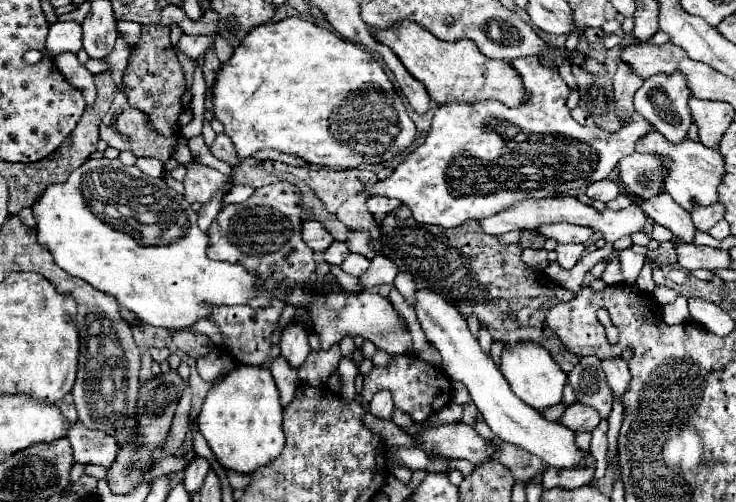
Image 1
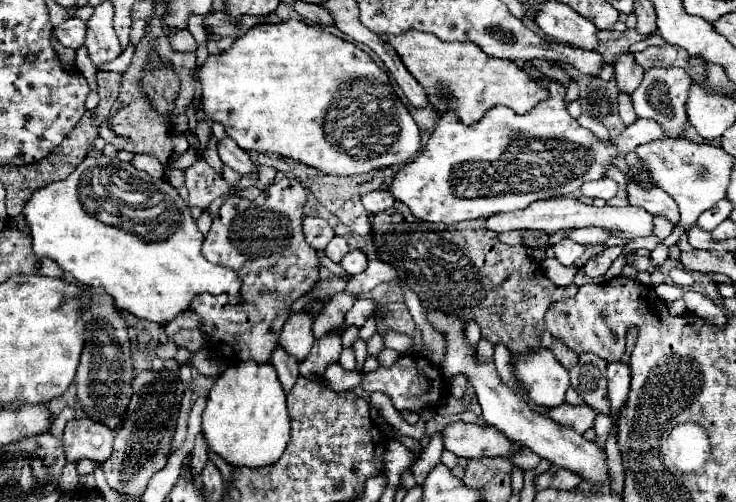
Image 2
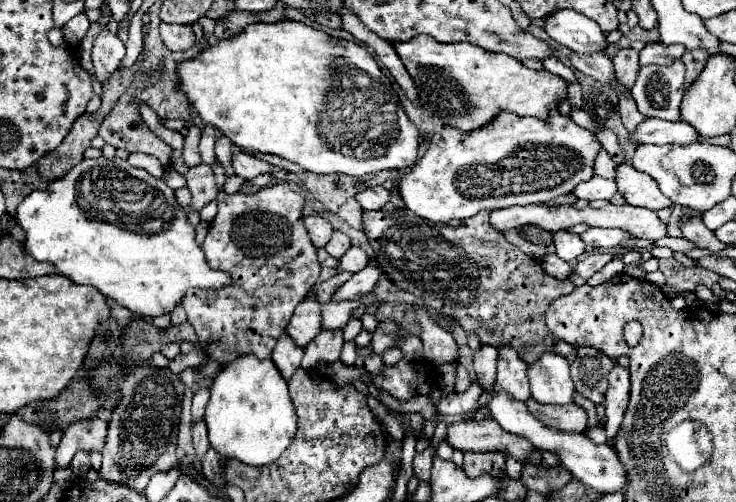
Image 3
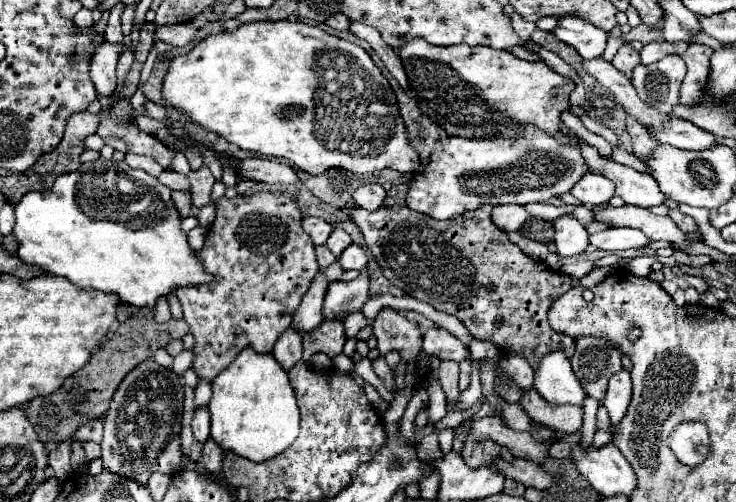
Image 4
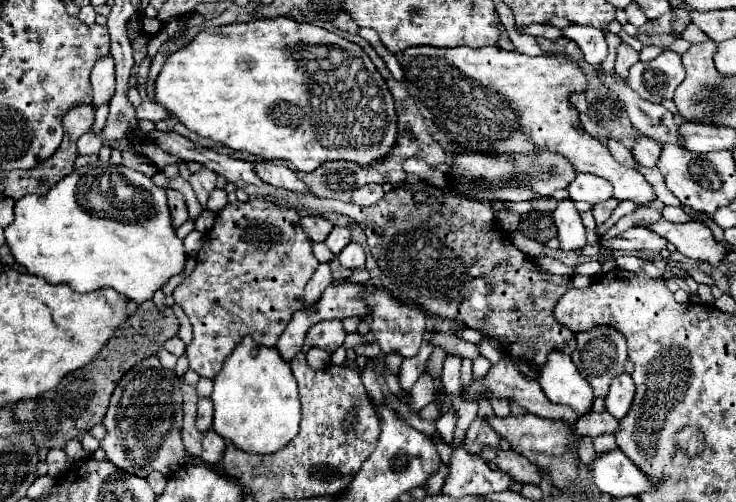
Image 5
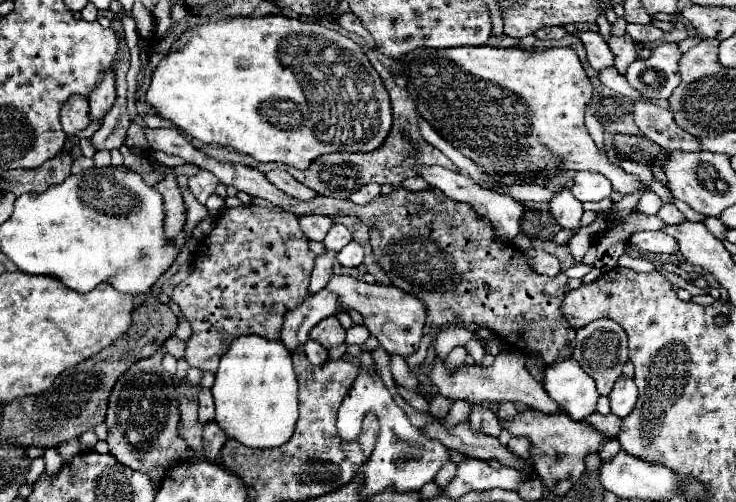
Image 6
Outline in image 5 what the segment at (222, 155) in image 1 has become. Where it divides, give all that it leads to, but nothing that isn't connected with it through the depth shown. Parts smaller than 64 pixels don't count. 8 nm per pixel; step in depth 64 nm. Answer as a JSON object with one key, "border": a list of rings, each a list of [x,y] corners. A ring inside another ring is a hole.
{"border":[[[256,162],[252,164],[252,170],[258,174],[260,180],[266,184],[272,184],[274,188],[284,188],[296,194],[308,194],[308,186],[296,176],[294,168],[286,164],[270,164],[270,162]]]}

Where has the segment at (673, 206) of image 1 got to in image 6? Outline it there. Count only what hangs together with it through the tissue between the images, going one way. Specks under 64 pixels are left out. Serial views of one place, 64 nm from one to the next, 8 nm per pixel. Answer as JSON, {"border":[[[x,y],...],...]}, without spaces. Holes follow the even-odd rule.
{"border":[[[460,46],[460,48],[444,48],[444,50],[438,50],[438,48],[416,48],[404,56],[400,56],[400,66],[402,66],[402,76],[406,78],[406,88],[412,96],[412,100],[416,102],[416,108],[420,112],[420,116],[430,122],[430,126],[446,140],[450,142],[454,148],[458,148],[466,158],[470,158],[474,164],[482,166],[484,172],[488,174],[530,174],[530,172],[536,172],[536,170],[546,170],[550,174],[556,174],[560,170],[592,170],[592,172],[600,172],[604,174],[610,182],[612,182],[612,188],[614,192],[626,196],[626,194],[634,194],[634,192],[644,192],[644,186],[640,182],[638,176],[634,174],[628,174],[624,172],[620,166],[616,166],[592,140],[592,136],[588,134],[586,126],[584,126],[584,110],[586,110],[586,104],[590,102],[592,98],[592,84],[576,56],[576,52],[572,48],[546,48],[546,50],[534,50],[534,52],[524,52],[524,50],[518,50],[518,48],[492,48],[492,46],[480,46],[480,48],[474,48],[474,46]]]}

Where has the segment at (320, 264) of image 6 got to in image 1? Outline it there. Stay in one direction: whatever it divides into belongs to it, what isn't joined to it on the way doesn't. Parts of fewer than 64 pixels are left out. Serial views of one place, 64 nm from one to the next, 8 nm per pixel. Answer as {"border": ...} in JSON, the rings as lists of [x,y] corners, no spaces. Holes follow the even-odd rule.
{"border":[[[288,324],[284,328],[282,340],[280,340],[280,352],[288,360],[288,364],[292,364],[292,368],[296,368],[296,370],[300,368],[300,364],[310,354],[308,332],[304,330],[302,324]]]}

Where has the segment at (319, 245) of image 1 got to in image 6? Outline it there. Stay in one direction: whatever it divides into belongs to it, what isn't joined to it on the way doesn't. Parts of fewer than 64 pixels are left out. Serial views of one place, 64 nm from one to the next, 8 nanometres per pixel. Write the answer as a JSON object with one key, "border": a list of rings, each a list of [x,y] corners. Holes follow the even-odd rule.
{"border":[[[300,216],[302,232],[308,236],[308,240],[322,242],[332,226],[332,218],[328,216]]]}

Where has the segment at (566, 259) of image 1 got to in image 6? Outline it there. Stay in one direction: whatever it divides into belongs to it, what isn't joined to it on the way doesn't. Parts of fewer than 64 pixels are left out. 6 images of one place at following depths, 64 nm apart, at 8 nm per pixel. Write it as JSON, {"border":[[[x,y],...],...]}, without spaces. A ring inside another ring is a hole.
{"border":[[[564,188],[556,198],[552,198],[550,208],[552,208],[552,210],[550,210],[552,216],[556,218],[556,222],[558,222],[564,230],[570,230],[572,236],[580,232],[580,228],[582,228],[580,218],[582,218],[582,214],[584,214],[582,202],[576,200],[568,188]]]}

